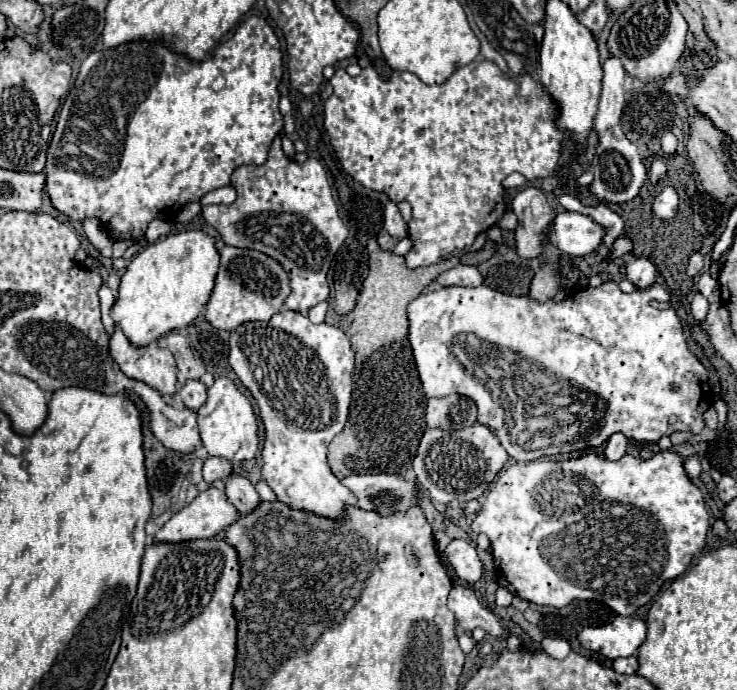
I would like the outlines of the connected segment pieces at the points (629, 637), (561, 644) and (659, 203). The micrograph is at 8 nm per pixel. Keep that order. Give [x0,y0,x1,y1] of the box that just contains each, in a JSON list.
[[581,617,645,659],[541,635,571,659],[653,189,679,221]]

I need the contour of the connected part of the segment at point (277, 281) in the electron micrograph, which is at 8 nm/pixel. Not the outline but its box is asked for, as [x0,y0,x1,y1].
[205,245,289,331]

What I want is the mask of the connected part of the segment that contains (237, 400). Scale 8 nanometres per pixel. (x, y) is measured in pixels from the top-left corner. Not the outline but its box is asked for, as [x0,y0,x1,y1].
[197,377,259,463]

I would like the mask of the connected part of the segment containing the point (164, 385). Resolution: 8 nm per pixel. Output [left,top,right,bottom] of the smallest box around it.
[111,329,177,399]

